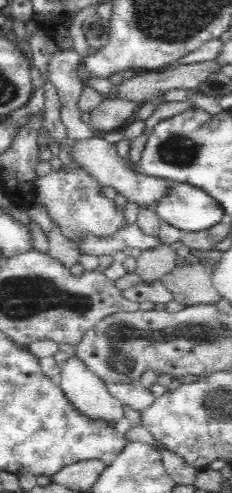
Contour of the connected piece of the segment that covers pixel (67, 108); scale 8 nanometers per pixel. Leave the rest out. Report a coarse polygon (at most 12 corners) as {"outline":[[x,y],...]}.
{"outline":[[58,47],[46,77],[61,102],[69,139],[93,137],[81,120],[77,99],[84,88],[73,47]]}

